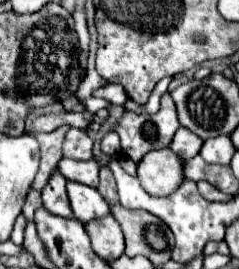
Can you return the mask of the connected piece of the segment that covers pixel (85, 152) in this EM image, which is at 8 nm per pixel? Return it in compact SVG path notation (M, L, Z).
M70 128L64 138L64 158L72 160L90 160L92 158L92 138L86 130Z

